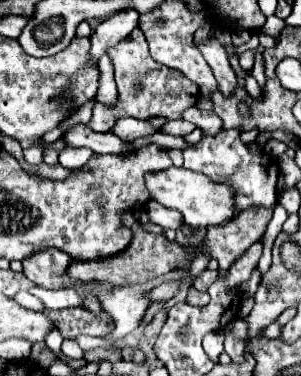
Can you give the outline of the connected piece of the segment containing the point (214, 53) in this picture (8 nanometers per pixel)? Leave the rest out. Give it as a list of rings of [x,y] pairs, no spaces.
[[[206,38],[198,50],[202,52],[202,56],[206,58],[206,62],[210,64],[216,80],[218,80],[218,88],[224,96],[230,96],[236,86],[238,86],[238,78],[236,78],[236,72],[232,70],[228,58],[226,58],[226,52],[224,48],[220,46],[220,42],[216,38]]]

